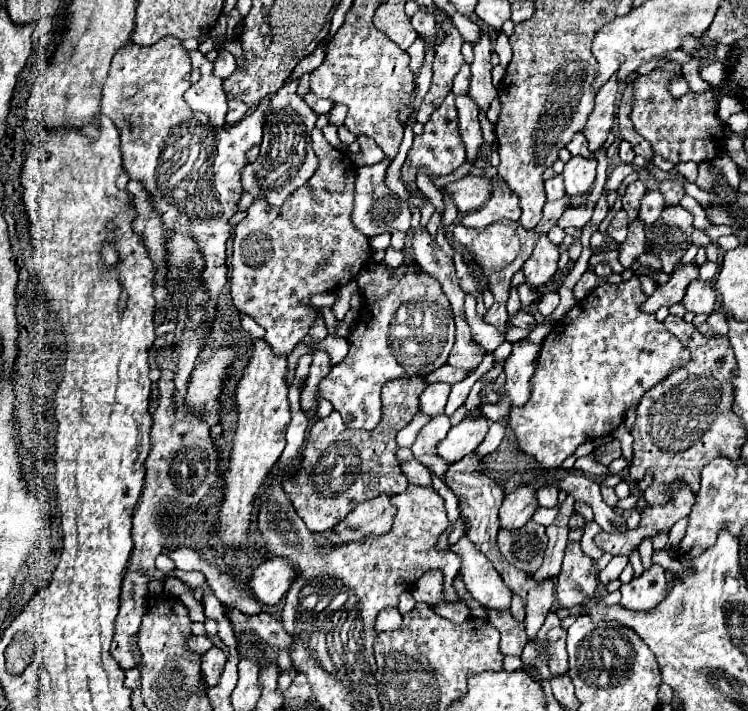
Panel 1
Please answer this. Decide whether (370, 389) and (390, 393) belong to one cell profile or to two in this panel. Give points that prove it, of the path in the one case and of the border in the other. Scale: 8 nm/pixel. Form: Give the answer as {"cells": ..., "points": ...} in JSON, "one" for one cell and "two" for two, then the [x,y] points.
{"cells":"two","points":[[334,411],[339,412],[343,422],[350,429],[371,431],[382,420],[381,388],[386,383],[390,383],[391,380],[422,377]]}

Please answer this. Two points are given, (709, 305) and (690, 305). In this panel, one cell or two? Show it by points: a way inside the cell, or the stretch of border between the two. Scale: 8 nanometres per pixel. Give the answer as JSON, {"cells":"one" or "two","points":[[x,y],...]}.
{"cells":"one","points":[[699,306]]}

